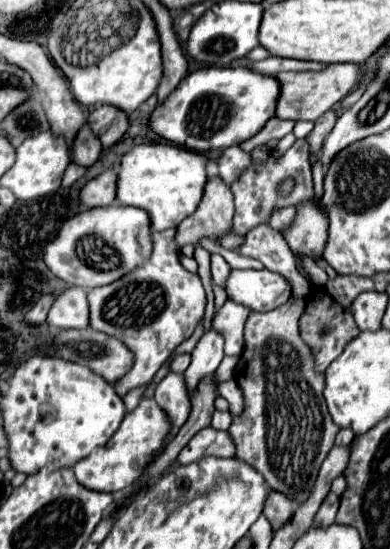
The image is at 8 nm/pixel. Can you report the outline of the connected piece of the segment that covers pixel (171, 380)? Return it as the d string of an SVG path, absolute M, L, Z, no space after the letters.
M168 373L156 387L154 399L168 415L170 433L166 441L170 441L180 431L180 427L186 423L188 413L190 413L190 399L184 391L184 377L176 373Z

